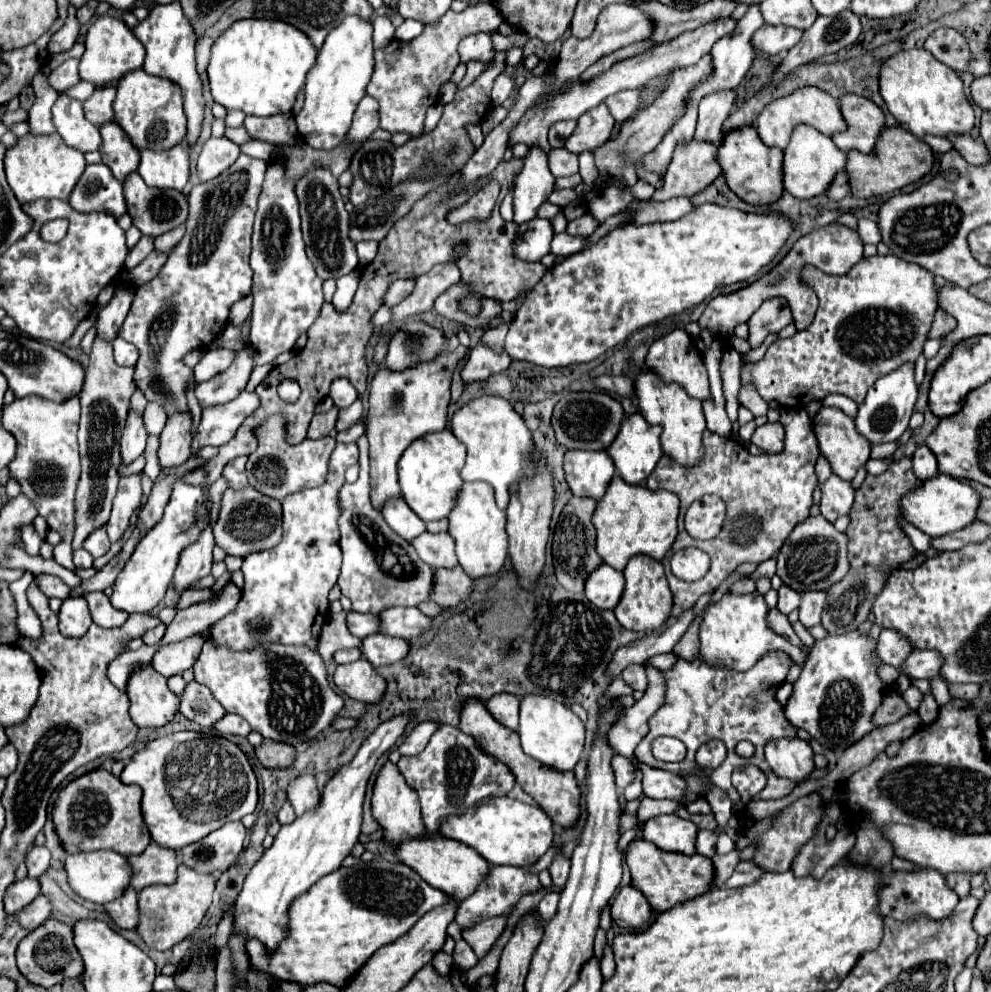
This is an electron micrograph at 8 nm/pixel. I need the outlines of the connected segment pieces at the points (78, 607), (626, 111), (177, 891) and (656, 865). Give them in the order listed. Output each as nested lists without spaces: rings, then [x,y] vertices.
[[[66,598],[58,612],[58,622],[64,636],[84,636],[92,624],[88,602],[84,598]]]
[[[626,90],[626,92],[616,92],[614,96],[608,96],[604,100],[604,104],[608,106],[610,114],[614,116],[614,120],[626,120],[630,118],[638,104],[640,104],[640,90]]]
[[[180,864],[178,866],[178,878],[174,884],[154,884],[144,888],[138,894],[138,906],[140,906],[140,924],[136,932],[140,938],[154,950],[168,950],[174,944],[182,942],[186,936],[190,936],[202,922],[208,906],[212,904],[212,892],[214,892],[216,878],[212,874],[200,874],[194,868]]]
[[[634,840],[626,850],[626,864],[632,872],[632,886],[642,890],[646,900],[656,912],[670,910],[676,904],[692,900],[694,896],[706,894],[714,884],[714,864],[704,856],[686,856],[686,854],[666,854],[658,846],[646,840]]]

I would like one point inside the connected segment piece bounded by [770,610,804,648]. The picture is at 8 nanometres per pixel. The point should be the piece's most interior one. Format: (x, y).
(778, 621)

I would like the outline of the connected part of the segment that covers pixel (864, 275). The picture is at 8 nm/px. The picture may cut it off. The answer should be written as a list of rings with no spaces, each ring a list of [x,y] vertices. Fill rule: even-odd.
[[[894,254],[862,258],[846,276],[818,276],[818,272],[806,270],[806,282],[814,284],[820,306],[812,324],[806,330],[796,332],[790,338],[778,338],[766,350],[764,358],[756,364],[742,364],[742,382],[756,384],[760,396],[766,402],[776,400],[782,408],[802,408],[812,400],[824,400],[828,394],[844,394],[856,404],[862,404],[868,388],[886,372],[898,368],[906,360],[916,360],[926,342],[934,312],[938,310],[936,284],[932,274],[916,264],[898,260]]]

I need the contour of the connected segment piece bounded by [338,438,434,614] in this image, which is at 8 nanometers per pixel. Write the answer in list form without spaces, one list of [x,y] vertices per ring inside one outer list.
[[[360,438],[358,442],[360,448],[360,476],[354,484],[344,484],[338,494],[340,502],[340,548],[344,554],[342,562],[342,572],[338,578],[338,586],[342,590],[342,596],[352,600],[352,610],[356,612],[370,612],[370,614],[380,614],[382,610],[390,606],[416,606],[422,600],[428,600],[430,594],[430,584],[434,580],[434,568],[430,568],[420,556],[410,548],[410,542],[402,540],[394,530],[388,528],[388,524],[382,520],[382,514],[370,504],[370,476],[368,476],[368,440]]]

